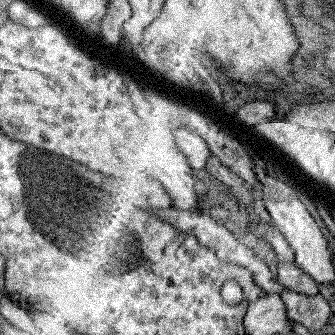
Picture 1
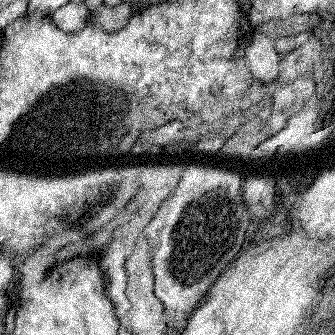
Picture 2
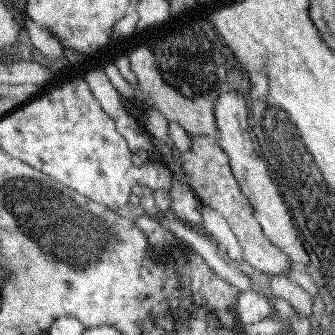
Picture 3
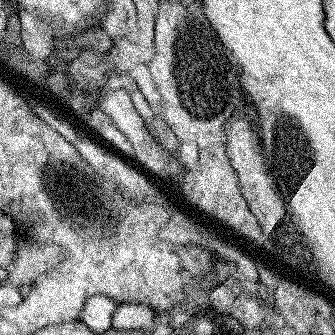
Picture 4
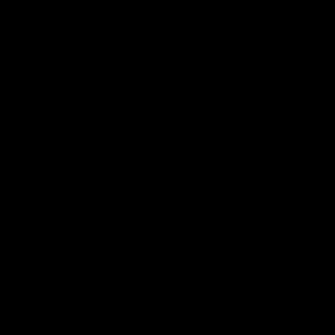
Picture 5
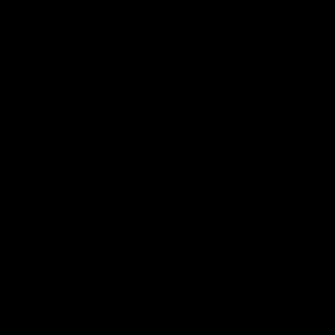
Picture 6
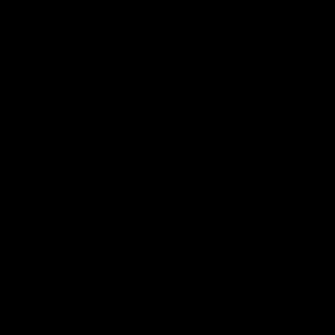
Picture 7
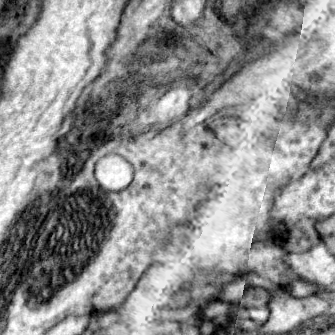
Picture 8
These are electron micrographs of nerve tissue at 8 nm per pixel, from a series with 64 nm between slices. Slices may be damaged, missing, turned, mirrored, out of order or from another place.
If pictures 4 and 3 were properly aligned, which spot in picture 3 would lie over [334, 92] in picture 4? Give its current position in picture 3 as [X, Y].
[322, 86]

